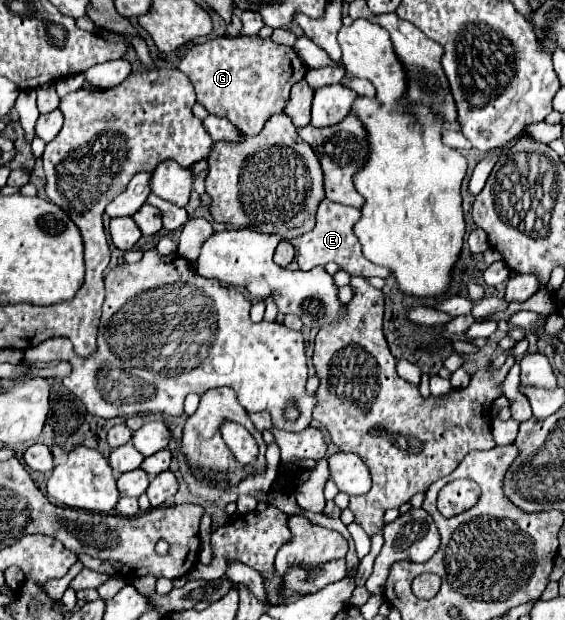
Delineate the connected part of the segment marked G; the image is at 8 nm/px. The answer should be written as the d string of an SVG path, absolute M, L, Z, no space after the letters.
M217 37L193 45L177 65L195 87L197 101L213 115L229 119L243 135L261 133L267 119L281 113L289 101L291 85L301 81L307 67L293 47L259 37Z

